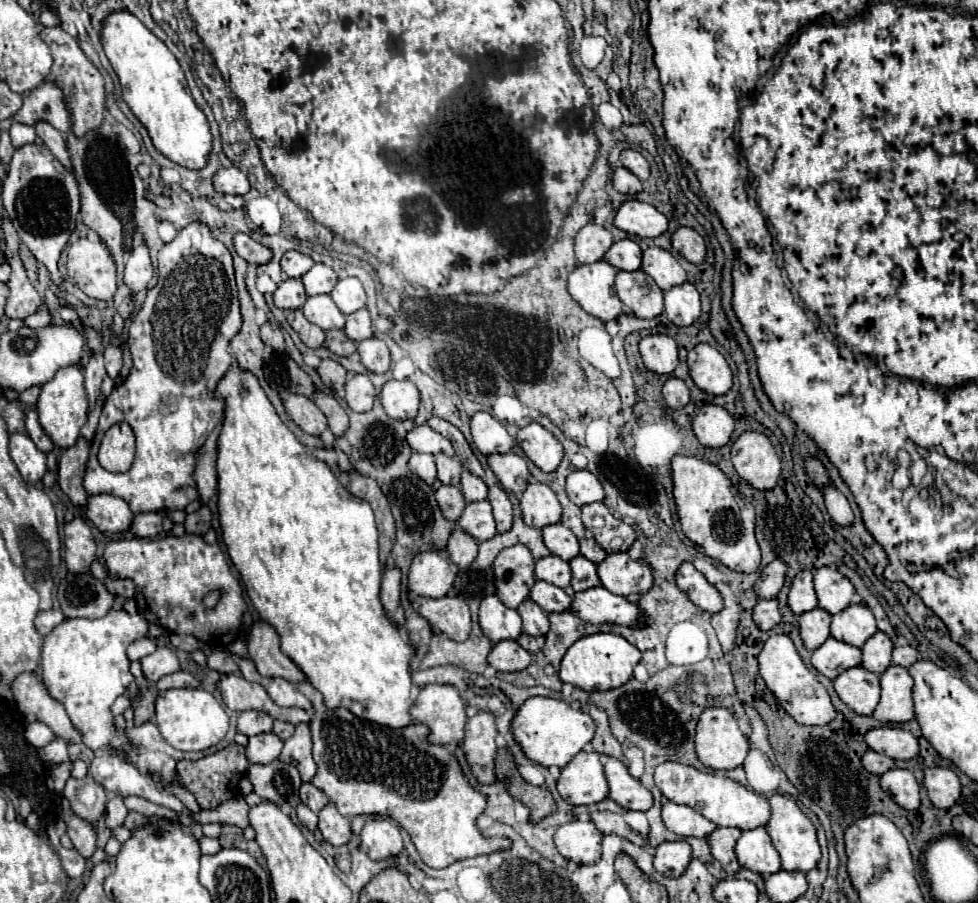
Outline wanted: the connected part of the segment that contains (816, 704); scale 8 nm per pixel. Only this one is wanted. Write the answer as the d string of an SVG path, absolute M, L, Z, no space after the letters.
M786 634L770 636L758 654L758 666L760 666L760 676L764 678L768 690L776 696L776 700L782 704L782 708L798 722L798 724L810 724L810 726L824 726L830 720L834 720L836 710L830 702L830 696L826 688L816 680L812 672L804 666L800 660L792 640Z

